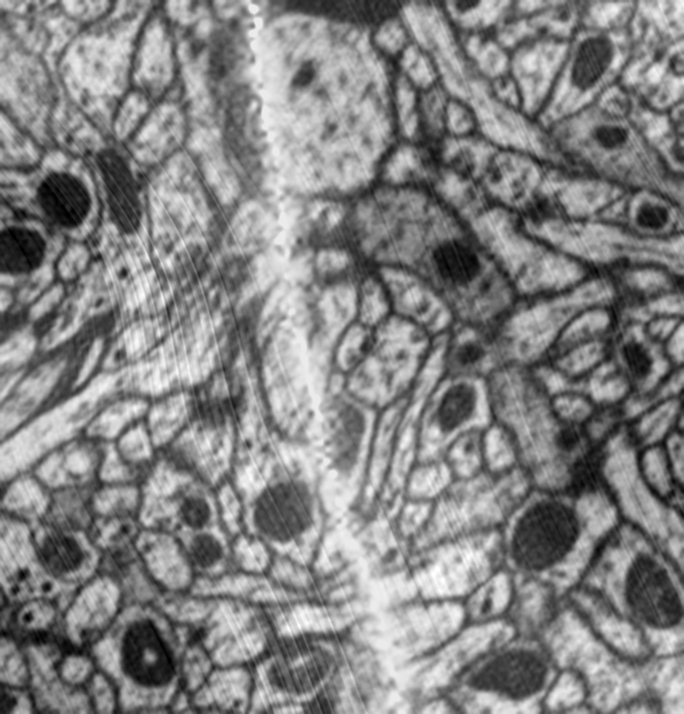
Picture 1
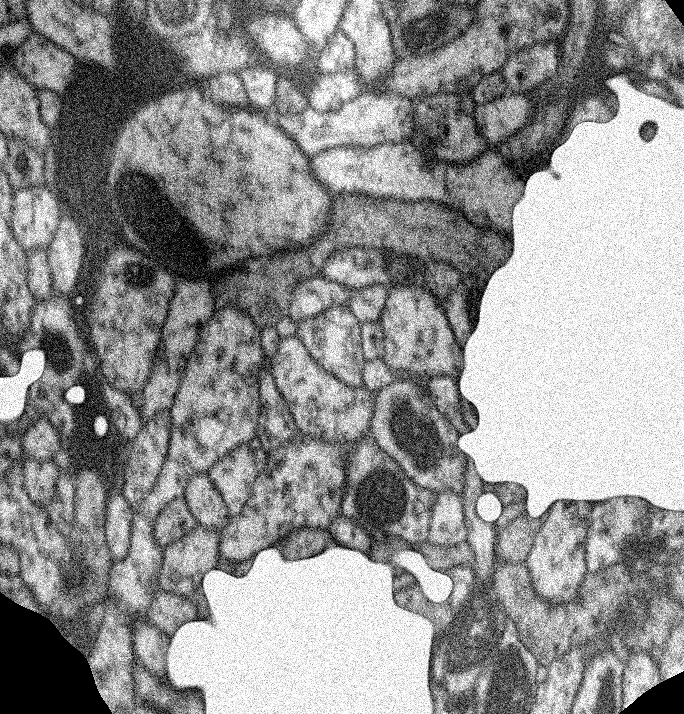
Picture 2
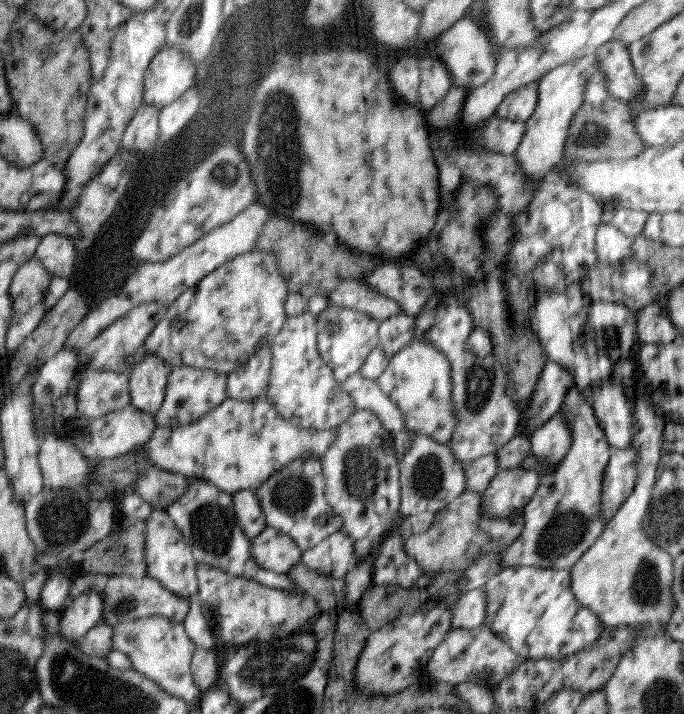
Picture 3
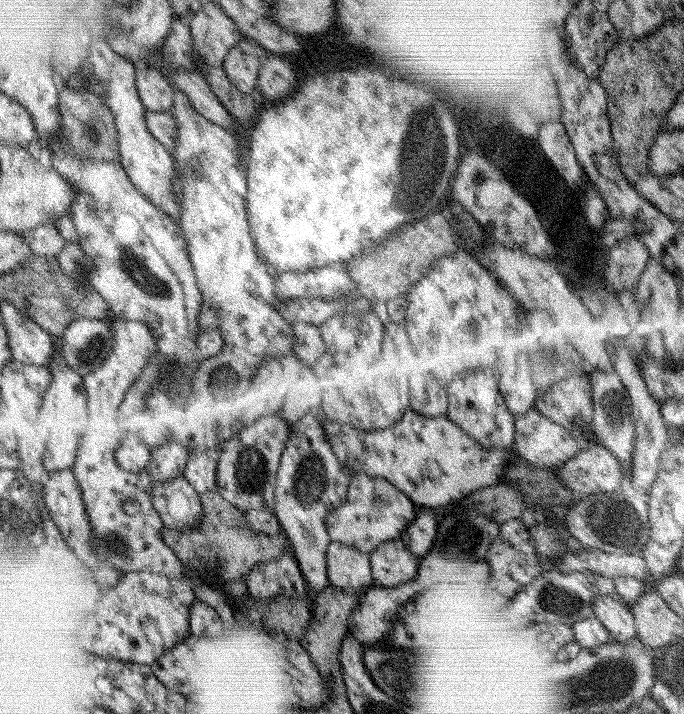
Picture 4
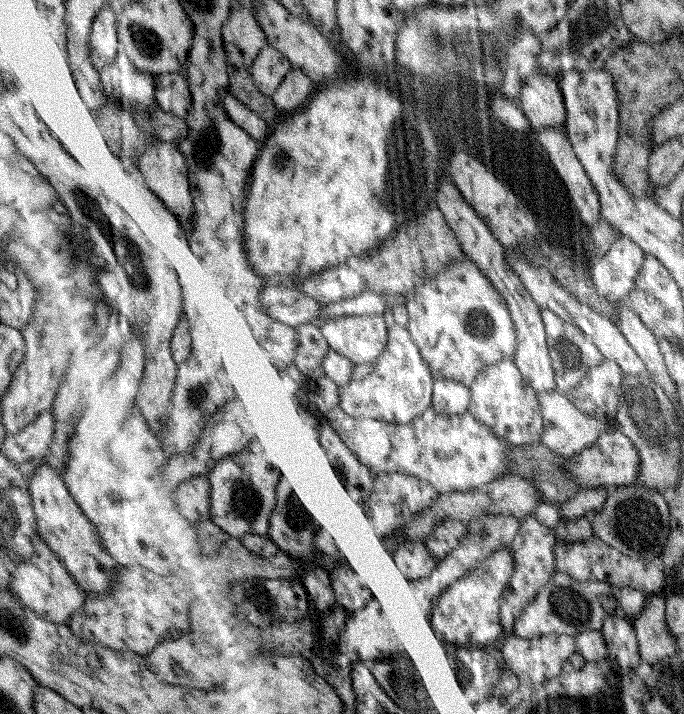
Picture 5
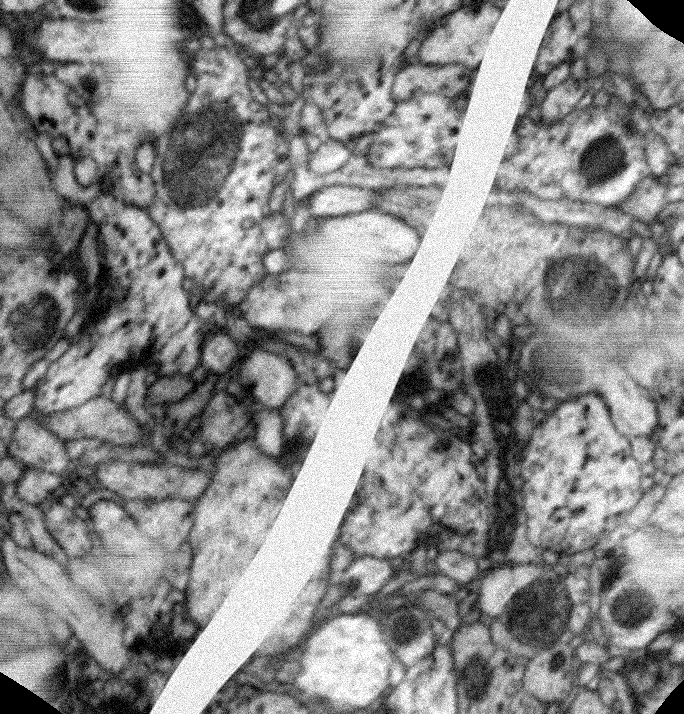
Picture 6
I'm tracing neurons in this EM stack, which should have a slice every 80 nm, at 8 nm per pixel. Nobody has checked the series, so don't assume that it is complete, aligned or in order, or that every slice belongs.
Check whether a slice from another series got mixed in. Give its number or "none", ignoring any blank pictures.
6

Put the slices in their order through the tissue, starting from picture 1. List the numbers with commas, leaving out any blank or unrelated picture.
1, 2, 3, 4, 5

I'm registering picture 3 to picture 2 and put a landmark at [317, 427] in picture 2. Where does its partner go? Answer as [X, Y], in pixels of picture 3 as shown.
[281, 400]

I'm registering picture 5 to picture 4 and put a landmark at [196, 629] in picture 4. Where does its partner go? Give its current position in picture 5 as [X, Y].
[192, 622]

